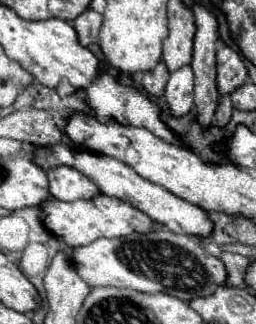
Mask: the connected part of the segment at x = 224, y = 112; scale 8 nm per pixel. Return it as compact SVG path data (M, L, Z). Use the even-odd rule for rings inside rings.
M226 95L226 97L222 97L222 101L216 109L216 121L214 121L216 127L226 127L230 117L232 117L232 103L230 103L230 97Z

